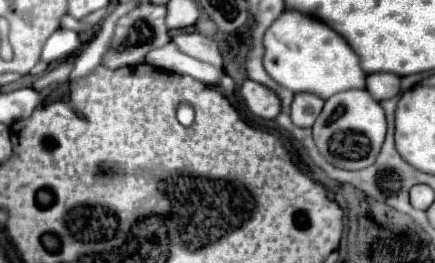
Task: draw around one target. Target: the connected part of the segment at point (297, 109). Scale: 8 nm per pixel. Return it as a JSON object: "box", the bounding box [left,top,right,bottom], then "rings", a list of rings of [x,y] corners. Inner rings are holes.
{"box":[291,94,323,128],"rings":[[[297,94],[291,104],[291,120],[299,128],[311,128],[323,108],[323,100],[313,94]]]}

